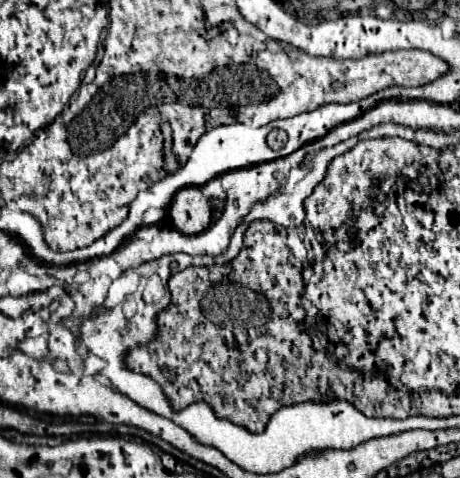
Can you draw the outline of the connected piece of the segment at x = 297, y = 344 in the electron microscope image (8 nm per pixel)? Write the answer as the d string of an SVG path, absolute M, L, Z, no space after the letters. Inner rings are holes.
M267 219L253 221L243 233L243 247L233 261L211 267L187 267L169 277L169 291L173 297L169 307L157 315L157 335L147 345L135 347L125 355L127 369L155 379L175 411L195 403L201 393L201 399L213 407L217 417L243 425L251 433L261 433L279 405L325 401L325 397L331 401L337 399L339 387L351 393L351 383L339 383L341 369L337 369L337 361L327 353L315 351L311 337L305 333L305 325L311 325L313 319L307 319L305 311L299 307L301 277L299 283L295 281L305 261L305 247L291 247L291 229ZM163 367L171 371L171 379L163 375Z

